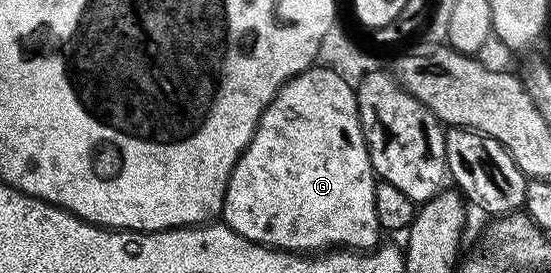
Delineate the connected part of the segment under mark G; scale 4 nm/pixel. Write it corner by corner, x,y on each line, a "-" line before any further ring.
317,64
289,79
275,97
269,102
269,107
261,113
257,130
247,148
239,156
235,168
229,177
225,203
220,212
224,225
230,226
235,233
243,236
248,242
257,242
260,246
269,246
273,250
290,252
325,252
330,248
348,248
354,252
368,252
378,245
377,237
383,234
379,220
375,216
375,188
377,182
373,165
369,159
369,149
365,143
365,133
361,127
361,109
357,107
357,90
354,83
339,70
326,68

